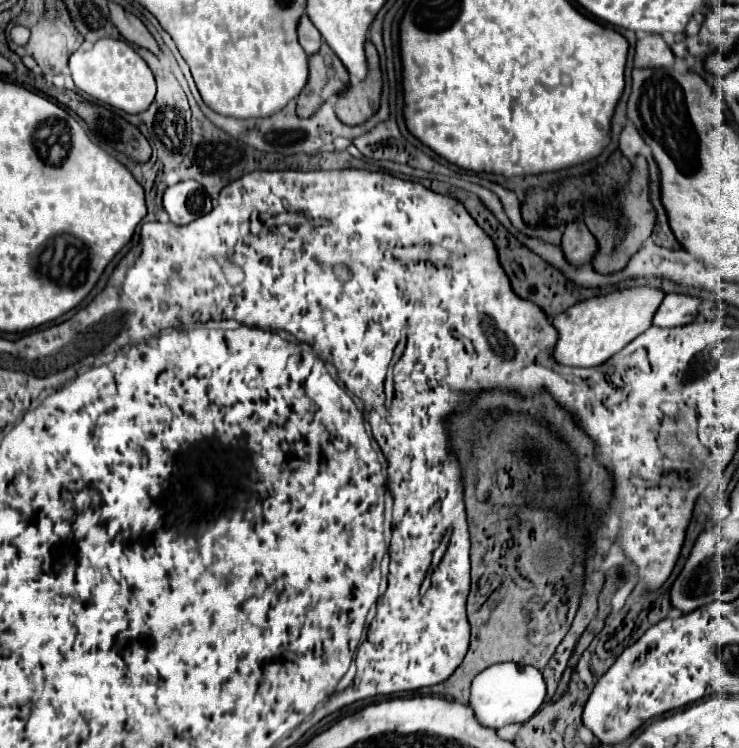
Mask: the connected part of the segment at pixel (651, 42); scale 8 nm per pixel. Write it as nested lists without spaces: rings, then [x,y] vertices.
[[[640,34],[636,42],[636,68],[672,68],[674,54],[670,46],[656,34]]]

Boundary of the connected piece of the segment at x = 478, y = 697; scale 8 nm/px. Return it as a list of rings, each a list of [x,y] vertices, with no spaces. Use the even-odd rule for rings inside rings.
[[[502,662],[480,672],[470,690],[470,706],[486,728],[502,728],[506,724],[522,724],[530,720],[546,698],[546,682],[540,670],[534,666],[520,666],[516,662]]]

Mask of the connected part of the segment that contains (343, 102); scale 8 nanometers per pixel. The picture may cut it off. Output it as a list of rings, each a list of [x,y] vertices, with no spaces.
[[[372,42],[366,44],[366,58],[368,58],[368,78],[364,82],[350,84],[346,92],[340,94],[336,102],[336,116],[340,122],[348,126],[364,124],[368,118],[372,118],[380,108],[380,96],[382,96],[382,70],[380,70],[380,58]]]

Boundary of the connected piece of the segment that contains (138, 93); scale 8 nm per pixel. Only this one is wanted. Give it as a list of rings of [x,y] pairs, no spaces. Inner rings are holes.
[[[102,38],[92,46],[92,50],[74,52],[70,56],[70,70],[78,90],[128,114],[144,112],[152,104],[156,94],[152,70],[148,70],[148,64],[134,52],[134,48],[126,40]]]

